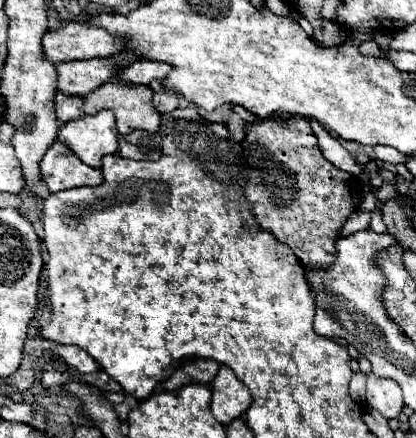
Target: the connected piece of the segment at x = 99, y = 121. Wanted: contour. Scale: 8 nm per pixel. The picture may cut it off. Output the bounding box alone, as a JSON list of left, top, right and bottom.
[59,110,119,168]

